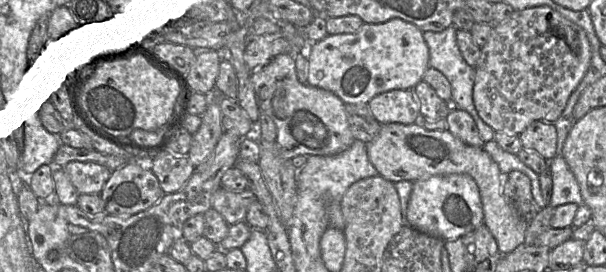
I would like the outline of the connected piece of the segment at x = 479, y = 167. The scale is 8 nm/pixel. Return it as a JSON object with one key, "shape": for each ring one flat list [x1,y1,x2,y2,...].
{"shape":[[389,123,381,126,377,136,365,143,370,162,376,168,379,175,391,182,412,181,434,176,449,174,467,174,471,176,478,185,484,215,484,224,497,242,501,255,506,255,525,242,526,221,517,211,512,200,508,199,502,192,502,181,508,175,503,175,496,162,484,150,483,147,474,147,465,144,455,137,449,130,427,130,424,127,413,124]]}

